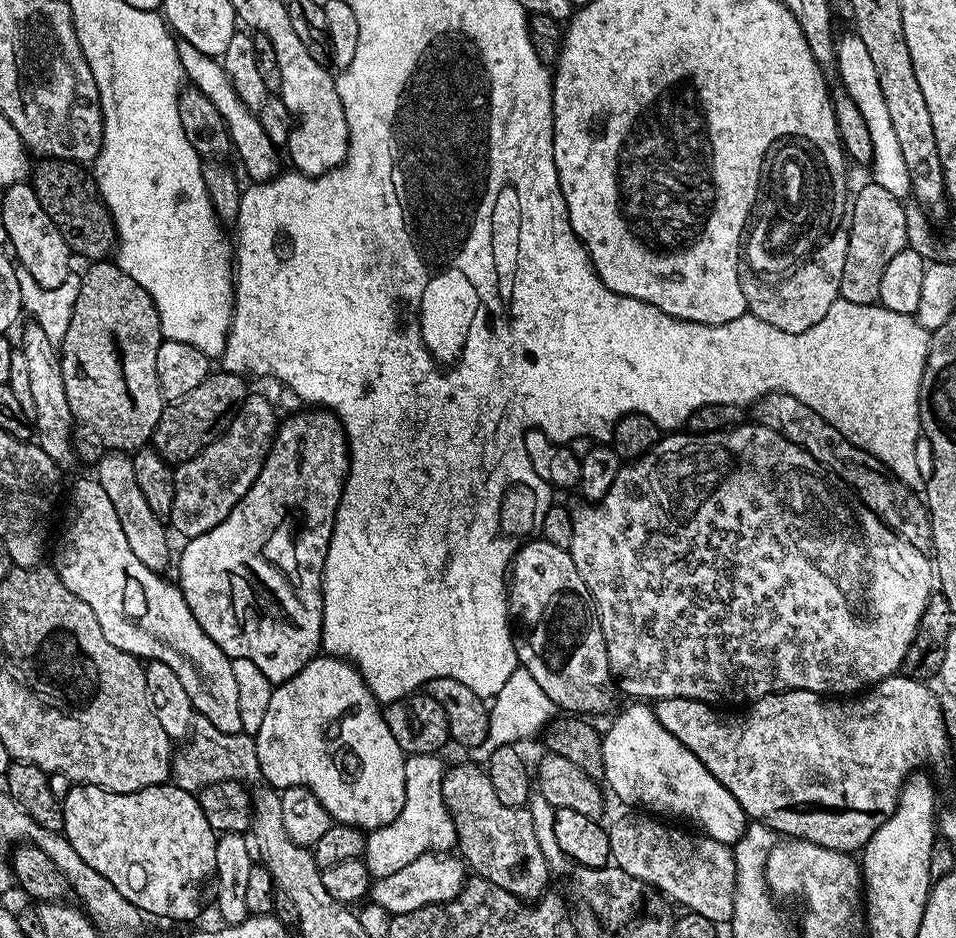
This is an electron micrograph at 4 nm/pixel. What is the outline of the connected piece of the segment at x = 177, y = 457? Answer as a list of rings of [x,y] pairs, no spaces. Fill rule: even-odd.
[[[212,370],[202,386],[190,390],[180,400],[165,403],[162,418],[158,418],[158,426],[152,431],[151,447],[170,465],[184,464],[194,458],[203,448],[210,446],[228,429],[228,424],[235,418],[240,403],[249,396],[250,388],[243,375],[238,372]]]

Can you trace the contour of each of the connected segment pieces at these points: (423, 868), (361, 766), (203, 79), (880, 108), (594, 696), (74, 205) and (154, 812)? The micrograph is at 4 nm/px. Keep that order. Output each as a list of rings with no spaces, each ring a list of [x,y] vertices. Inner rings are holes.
[[[428,852],[425,856],[414,858],[410,866],[402,866],[402,870],[386,874],[386,878],[373,880],[370,900],[382,906],[382,910],[386,910],[392,917],[410,914],[410,910],[420,910],[422,906],[445,904],[463,890],[466,883],[464,872],[466,865],[459,855]]]
[[[317,654],[302,670],[298,670],[298,674],[294,674],[294,678],[290,678],[285,684],[275,685],[270,698],[270,707],[266,710],[266,718],[254,739],[258,750],[260,775],[265,785],[277,790],[309,788],[314,794],[314,798],[318,798],[318,802],[322,802],[322,806],[326,806],[326,810],[332,815],[335,823],[349,824],[361,830],[381,828],[390,822],[394,822],[394,818],[398,818],[406,798],[406,770],[404,769],[406,753],[398,746],[398,742],[394,742],[394,734],[384,717],[381,701],[377,699],[376,693],[368,689],[359,668],[355,664],[342,660],[339,656]]]
[[[177,37],[176,49],[180,68],[183,70],[185,79],[193,86],[202,91],[202,94],[214,103],[214,108],[222,115],[224,124],[228,128],[228,137],[233,144],[235,155],[240,156],[242,164],[255,183],[264,183],[275,177],[281,165],[276,152],[277,145],[270,142],[266,132],[262,130],[259,117],[248,108],[234,91],[234,86],[224,70],[223,63],[215,57],[202,54],[196,46],[193,46],[185,39]]]
[[[848,34],[835,41],[834,68],[840,71],[840,80],[844,83],[843,91],[858,106],[862,126],[868,131],[872,143],[872,162],[870,165],[871,183],[882,186],[882,190],[894,194],[894,198],[907,201],[912,196],[910,174],[906,170],[906,161],[902,159],[902,150],[898,150],[898,137],[894,134],[894,126],[890,126],[890,113],[886,110],[886,102],[882,99],[882,90],[878,86],[878,74],[874,71],[874,62],[866,51],[862,38]]]
[[[532,538],[521,544],[512,558],[508,586],[508,615],[514,625],[516,659],[546,690],[546,698],[556,703],[557,709],[568,714],[604,712],[612,704],[614,677],[606,658],[606,642],[592,595],[574,566],[574,558],[567,548],[559,548],[543,538]]]
[[[40,158],[30,172],[30,183],[42,210],[50,214],[50,222],[58,226],[62,238],[68,243],[69,253],[85,256],[85,261],[95,262],[109,259],[118,243],[116,227],[108,207],[100,198],[95,179],[90,178],[87,167],[74,160],[53,160]]]
[[[165,782],[155,784],[149,788],[143,788],[137,792],[107,792],[105,788],[99,788],[93,784],[76,784],[72,786],[62,801],[64,809],[64,830],[63,835],[74,846],[74,850],[86,863],[89,863],[94,870],[98,870],[103,878],[111,883],[136,908],[149,916],[165,916],[168,920],[192,920],[204,907],[213,903],[216,895],[216,863],[214,862],[214,850],[218,834],[206,822],[206,814],[202,814],[202,806],[199,799],[193,793],[177,788],[175,783]]]

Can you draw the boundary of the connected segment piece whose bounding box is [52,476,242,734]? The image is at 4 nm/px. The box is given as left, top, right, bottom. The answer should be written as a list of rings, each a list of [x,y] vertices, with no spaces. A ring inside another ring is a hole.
[[[88,476],[75,482],[70,494],[62,542],[52,561],[53,567],[62,578],[66,590],[82,598],[82,602],[86,602],[86,606],[94,610],[94,618],[98,618],[98,626],[102,626],[102,634],[106,634],[106,639],[118,646],[118,650],[128,652],[141,661],[166,662],[166,666],[170,666],[170,670],[178,674],[186,694],[190,694],[193,709],[199,715],[210,718],[210,723],[218,726],[222,734],[242,732],[242,714],[238,711],[238,685],[234,682],[232,660],[219,646],[210,642],[202,626],[198,626],[198,618],[190,614],[190,606],[186,606],[186,598],[179,587],[135,557],[134,550],[127,544],[126,534],[123,533],[114,506],[95,477]]]

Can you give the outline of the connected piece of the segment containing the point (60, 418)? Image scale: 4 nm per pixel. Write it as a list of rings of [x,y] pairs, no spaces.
[[[28,322],[18,340],[19,351],[26,354],[26,366],[30,370],[30,394],[34,397],[34,440],[54,463],[67,466],[72,460],[74,425],[70,414],[70,402],[66,402],[66,386],[62,383],[60,358],[55,345],[46,338],[42,326]]]

